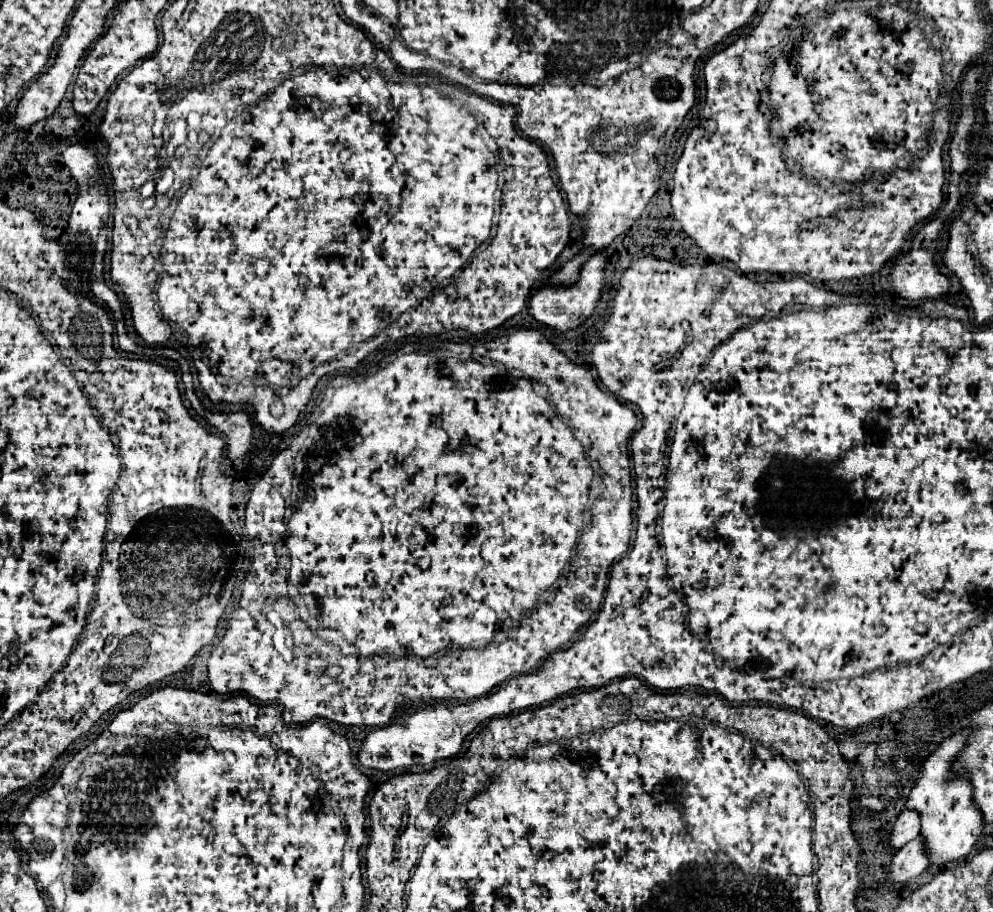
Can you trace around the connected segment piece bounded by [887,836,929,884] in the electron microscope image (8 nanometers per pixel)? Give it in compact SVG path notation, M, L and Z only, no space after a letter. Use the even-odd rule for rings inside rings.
M923 838L907 842L895 856L889 868L889 880L895 884L905 884L911 878L917 878L927 868L927 858L923 856Z

